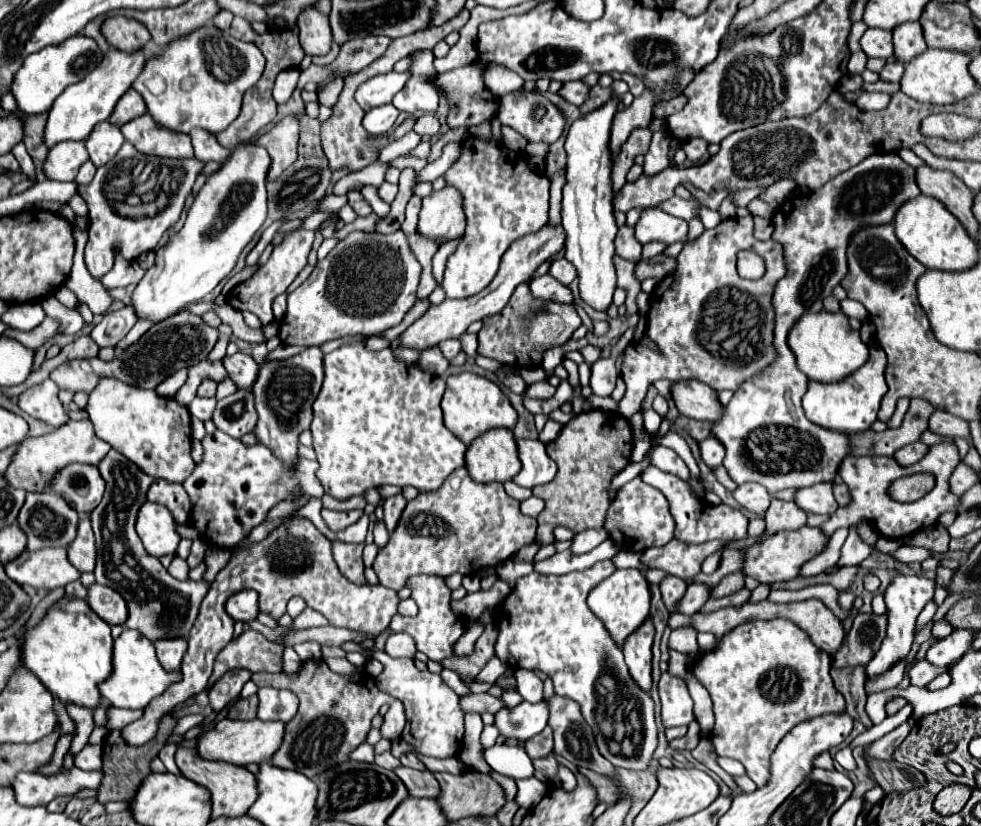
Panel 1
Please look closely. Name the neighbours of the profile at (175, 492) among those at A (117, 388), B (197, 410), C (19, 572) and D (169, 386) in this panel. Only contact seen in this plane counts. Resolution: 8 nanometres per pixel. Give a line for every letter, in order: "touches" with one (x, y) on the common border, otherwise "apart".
A: touches (167, 481)
B: apart
C: apart
D: apart

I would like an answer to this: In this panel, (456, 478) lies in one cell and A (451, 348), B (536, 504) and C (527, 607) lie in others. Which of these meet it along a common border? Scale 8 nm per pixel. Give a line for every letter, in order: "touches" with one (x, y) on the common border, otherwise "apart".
A: apart
B: touches (525, 514)
C: apart

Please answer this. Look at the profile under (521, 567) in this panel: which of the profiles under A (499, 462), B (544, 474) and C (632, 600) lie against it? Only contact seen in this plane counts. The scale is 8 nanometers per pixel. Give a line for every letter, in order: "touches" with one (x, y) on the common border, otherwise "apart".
A: apart
B: apart
C: apart

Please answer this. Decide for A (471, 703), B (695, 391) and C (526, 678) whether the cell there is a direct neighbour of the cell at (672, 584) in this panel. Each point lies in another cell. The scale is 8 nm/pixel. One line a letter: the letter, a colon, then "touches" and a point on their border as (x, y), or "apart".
A: apart
B: apart
C: apart

